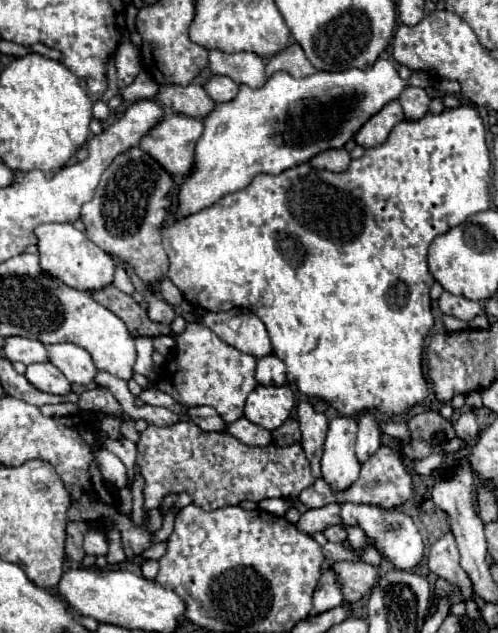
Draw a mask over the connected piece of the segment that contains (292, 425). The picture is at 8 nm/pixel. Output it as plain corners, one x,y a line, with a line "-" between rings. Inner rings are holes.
289,418
285,424
281,424
279,428
275,428
271,432
273,436
273,444
277,446
291,446
297,444
301,440
301,432
299,432
299,424
295,418

